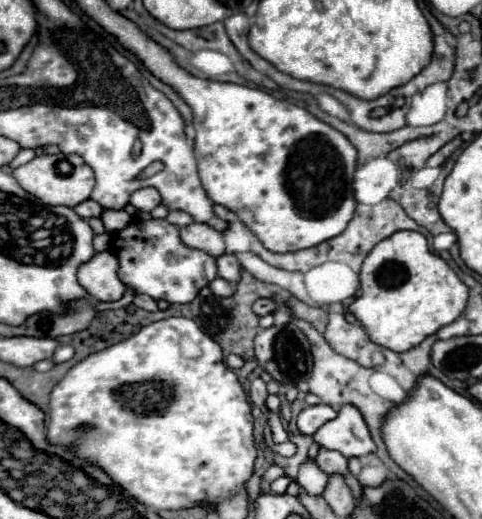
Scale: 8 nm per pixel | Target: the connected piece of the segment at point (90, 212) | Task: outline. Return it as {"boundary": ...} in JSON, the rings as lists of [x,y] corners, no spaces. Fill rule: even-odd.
{"boundary":[[[87,199],[83,203],[79,203],[75,207],[75,213],[81,215],[83,219],[91,219],[91,217],[101,217],[103,215],[103,207],[99,203],[95,203],[93,199]]]}

